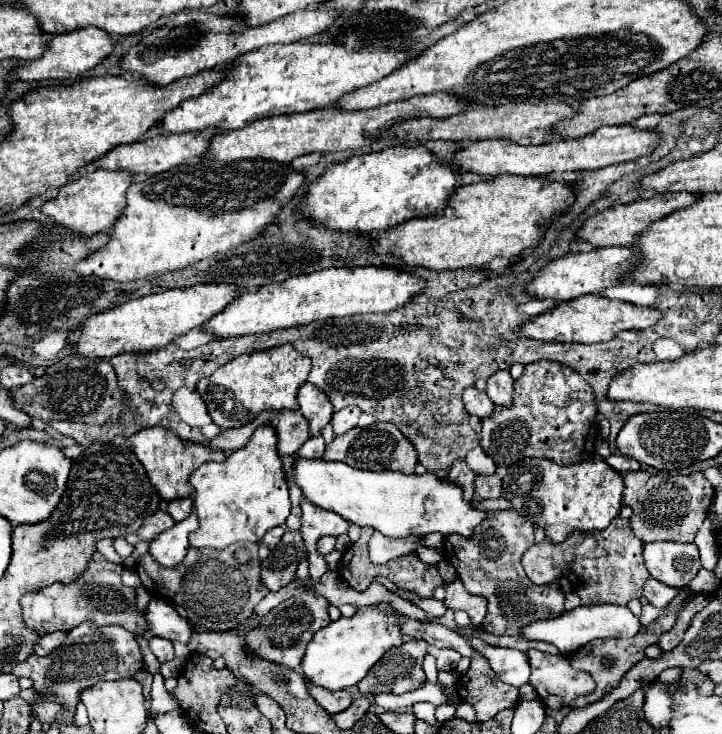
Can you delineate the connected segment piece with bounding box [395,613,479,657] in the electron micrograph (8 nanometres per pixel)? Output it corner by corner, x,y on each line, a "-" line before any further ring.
397,613
395,617
399,621
399,627
403,629
401,631
403,635
423,639
429,645
435,645
435,647
451,647
451,649
459,651
461,655
465,655
465,657
479,657
479,651
475,647
471,647
469,639
461,637
459,633
455,633
449,627
433,625
433,623
425,623
425,621
417,621
417,619
411,619
411,617
403,615
403,613

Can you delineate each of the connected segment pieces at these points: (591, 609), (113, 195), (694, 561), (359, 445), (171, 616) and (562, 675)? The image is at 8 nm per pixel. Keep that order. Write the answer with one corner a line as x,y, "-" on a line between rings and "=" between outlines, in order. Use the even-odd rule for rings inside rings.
589,605
589,607
575,607
571,611
563,611
557,617
545,617
531,621
519,629
521,639
527,641
545,641
555,645
563,655
573,655
581,645
587,645
599,637
633,637
641,629
639,617
635,617
627,607
619,605
=
91,171
83,175
79,181
67,183
59,189
57,197
49,199
41,211
51,217
51,221
71,233
79,233
81,237
93,237
113,225
113,221
121,215
125,207
125,191
131,185
133,175
125,171
=
647,543
643,557
649,575
671,587
687,585
701,569
695,543
=
373,423
369,427
355,427
341,437
335,437
331,445
327,445
323,459
327,461
343,461
347,465
353,465
357,469
369,469
369,471
401,471
401,473
413,473
417,465
417,453
413,443
407,441
407,437
393,425
393,423
=
153,597
149,601
145,617
147,617
149,631
153,635
169,639
169,641
187,643
187,639
189,639
189,635
193,631
193,627
187,623
187,619
177,615
173,605
169,605
167,601
161,601
157,597
=
529,649
527,655
533,669
529,683
535,687
539,699
545,701
545,707
567,707
577,695
585,695
595,689
591,675
573,669
567,657
553,657
537,649

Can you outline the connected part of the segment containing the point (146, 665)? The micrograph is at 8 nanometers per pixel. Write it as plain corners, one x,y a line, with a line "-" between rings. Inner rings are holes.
137,633
137,643
139,643
139,647
141,647
141,653
143,653
143,669
145,671
149,671
151,675
155,675
155,673
159,673
159,661
157,661
157,657
151,653
151,649
149,649
149,643
147,643
147,637
145,635
141,635
141,633

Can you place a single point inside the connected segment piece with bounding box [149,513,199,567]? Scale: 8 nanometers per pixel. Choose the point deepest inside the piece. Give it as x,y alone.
168,549

